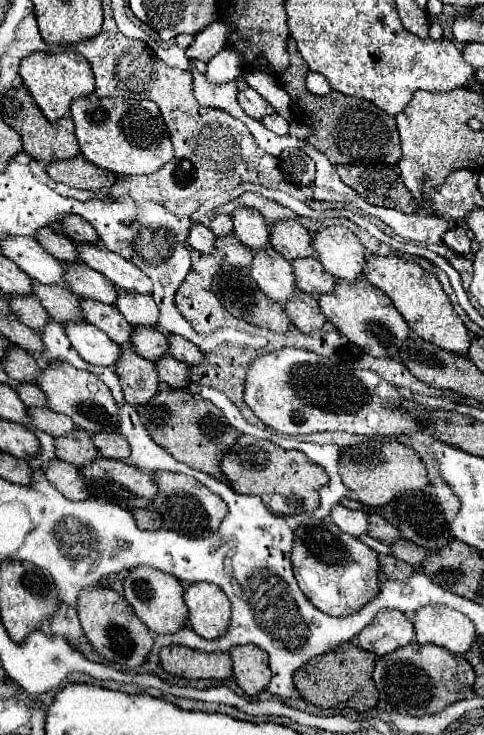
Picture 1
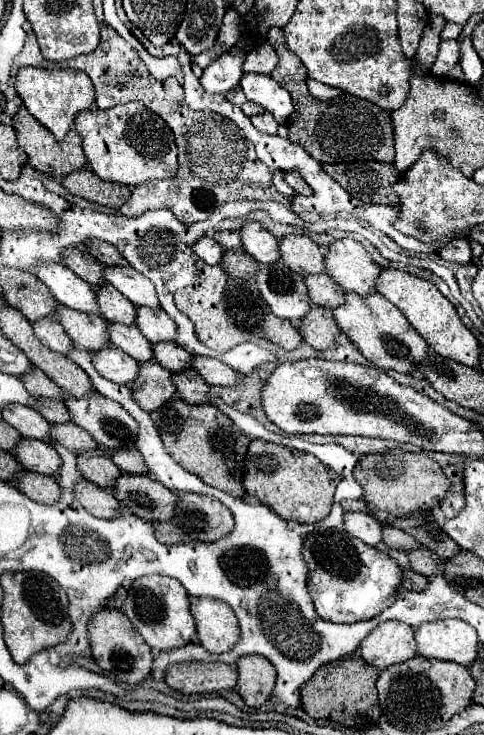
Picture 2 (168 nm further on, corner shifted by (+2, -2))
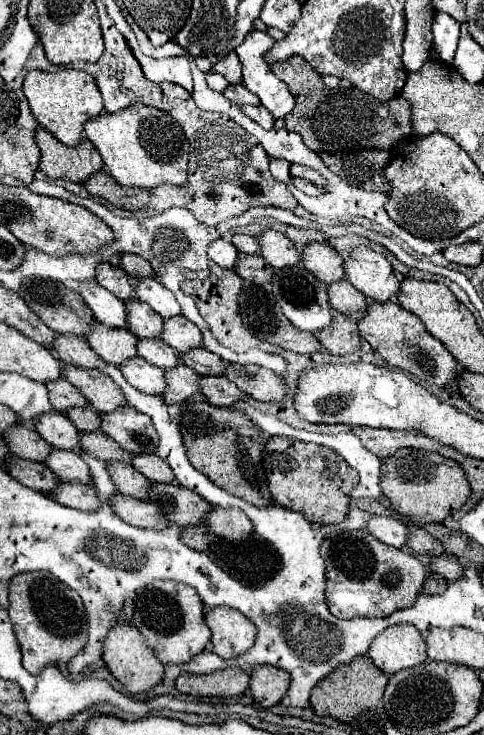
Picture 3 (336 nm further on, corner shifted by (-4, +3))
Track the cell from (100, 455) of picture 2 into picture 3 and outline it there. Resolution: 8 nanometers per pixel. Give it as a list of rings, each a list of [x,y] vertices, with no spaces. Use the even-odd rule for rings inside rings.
[[[113,462],[113,464],[107,464],[107,470],[121,494],[127,494],[133,498],[147,498],[151,482],[141,472],[137,472],[131,464]]]

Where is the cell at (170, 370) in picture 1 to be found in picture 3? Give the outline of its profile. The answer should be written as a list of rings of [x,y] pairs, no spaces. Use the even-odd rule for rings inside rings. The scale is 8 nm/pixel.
[[[201,376],[201,394],[213,406],[233,406],[243,392],[225,376]]]

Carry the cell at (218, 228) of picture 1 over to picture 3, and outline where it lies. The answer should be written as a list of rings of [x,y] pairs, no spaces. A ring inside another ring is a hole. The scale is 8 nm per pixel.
[[[235,234],[233,240],[231,240],[231,244],[233,244],[239,252],[243,252],[243,254],[257,254],[257,252],[259,252],[259,242],[257,242],[257,238],[253,238],[253,236]]]

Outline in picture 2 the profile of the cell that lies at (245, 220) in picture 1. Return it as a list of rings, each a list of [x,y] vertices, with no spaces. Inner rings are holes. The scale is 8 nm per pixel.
[[[247,223],[241,229],[241,239],[243,239],[243,249],[259,263],[275,263],[281,259],[279,255],[279,245],[277,239],[263,229],[259,223]]]

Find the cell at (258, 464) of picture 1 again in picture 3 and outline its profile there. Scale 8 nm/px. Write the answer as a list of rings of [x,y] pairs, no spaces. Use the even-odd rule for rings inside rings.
[[[273,436],[263,450],[263,466],[267,472],[269,492],[281,506],[301,512],[317,524],[337,524],[345,520],[349,492],[359,482],[359,474],[333,450],[319,444]]]

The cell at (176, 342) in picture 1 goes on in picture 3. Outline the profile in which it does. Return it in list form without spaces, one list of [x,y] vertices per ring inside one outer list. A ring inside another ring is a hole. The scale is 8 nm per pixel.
[[[227,364],[229,374],[225,374],[237,388],[245,390],[247,396],[255,400],[281,400],[285,396],[285,388],[281,384],[281,376],[261,368],[261,366],[237,366]]]

